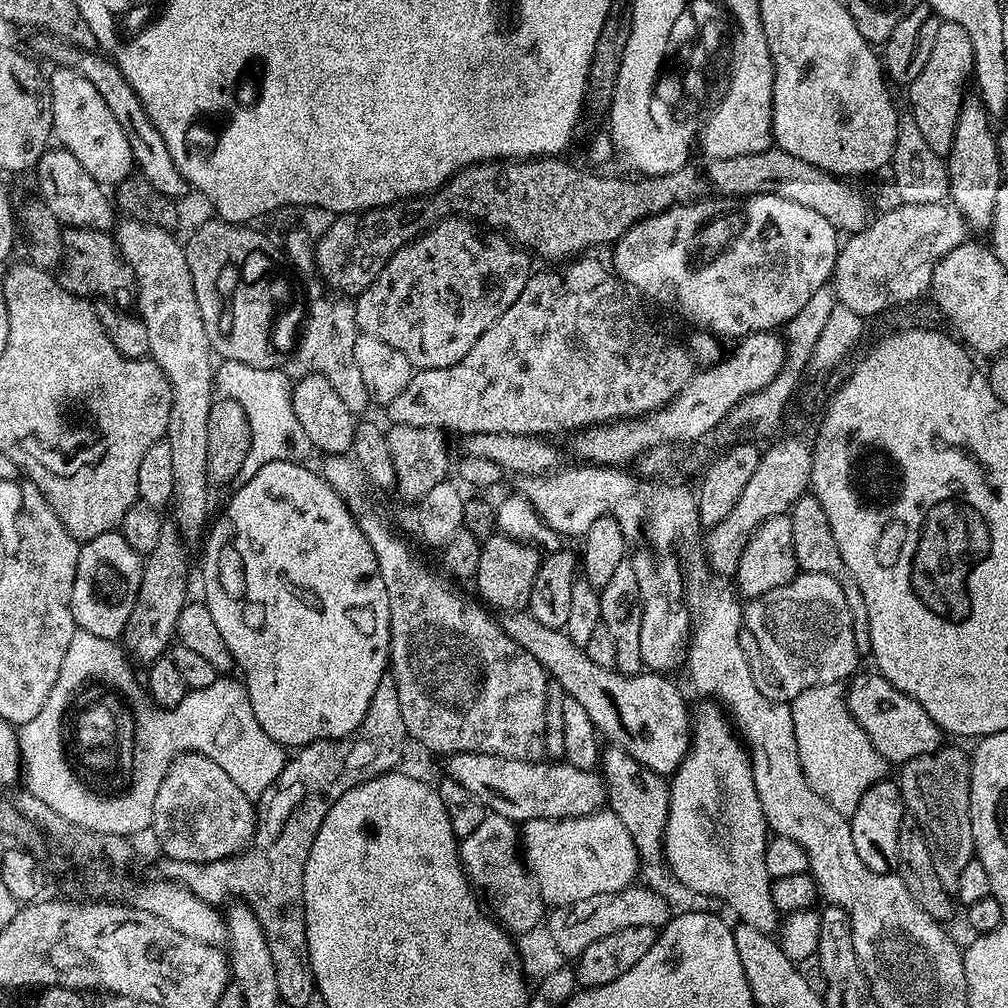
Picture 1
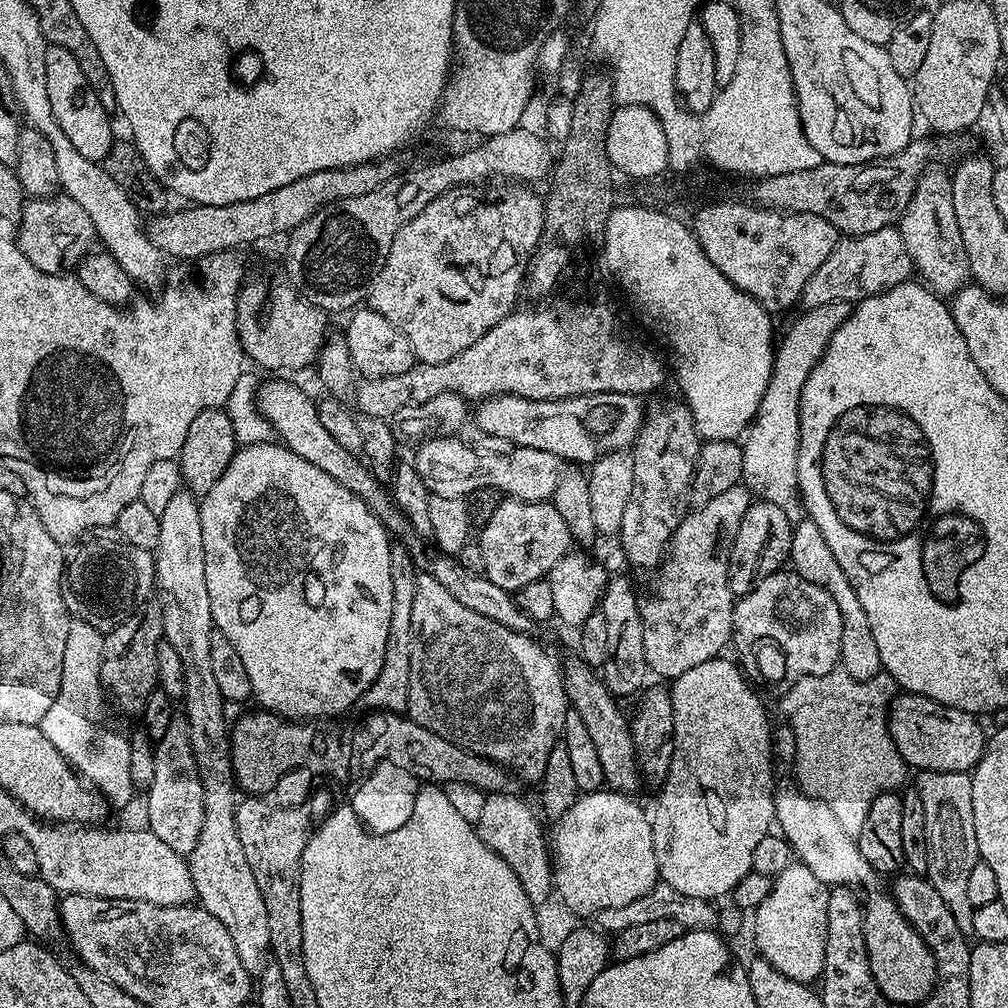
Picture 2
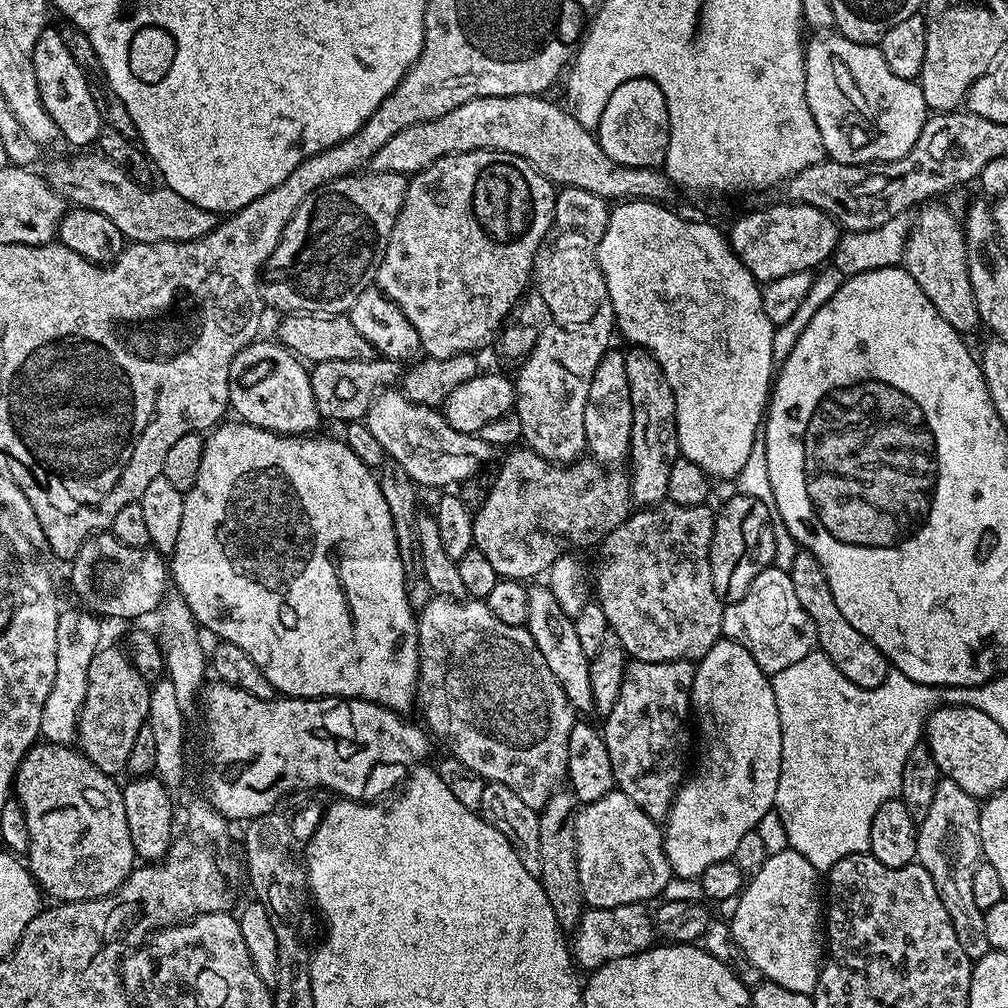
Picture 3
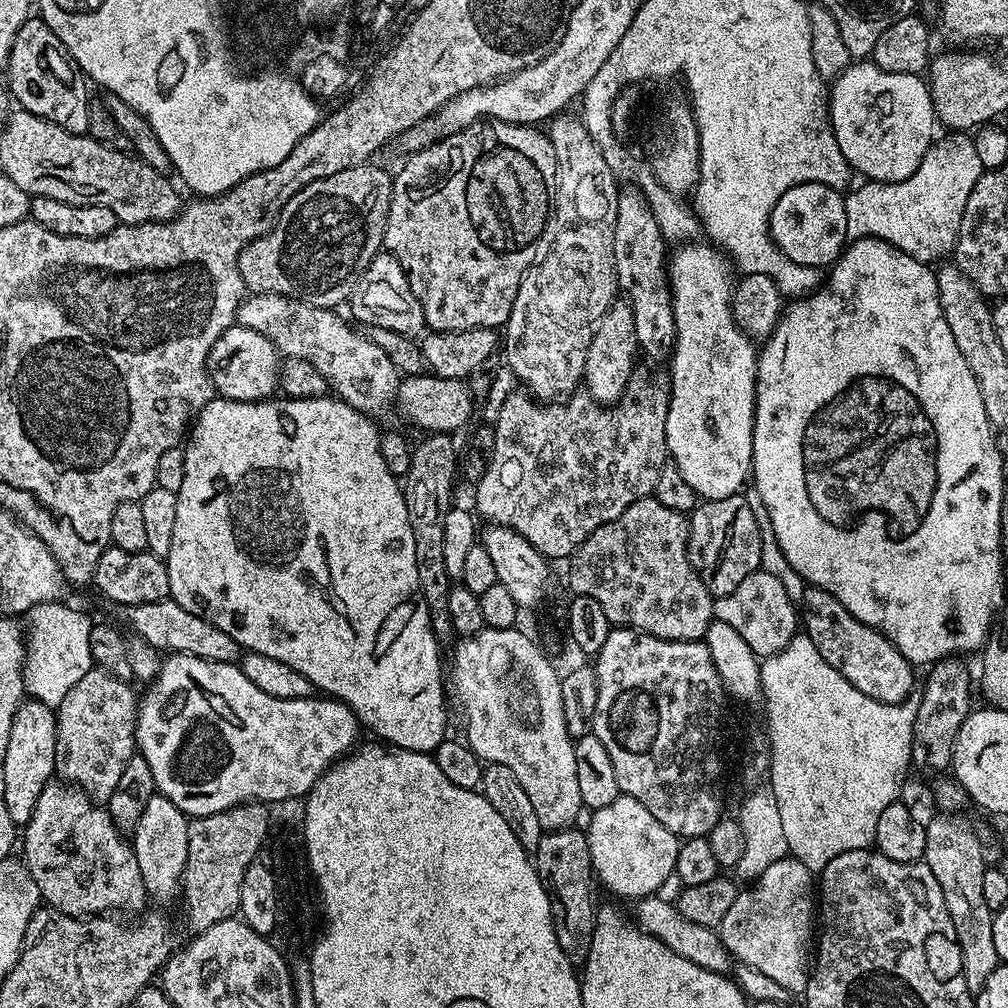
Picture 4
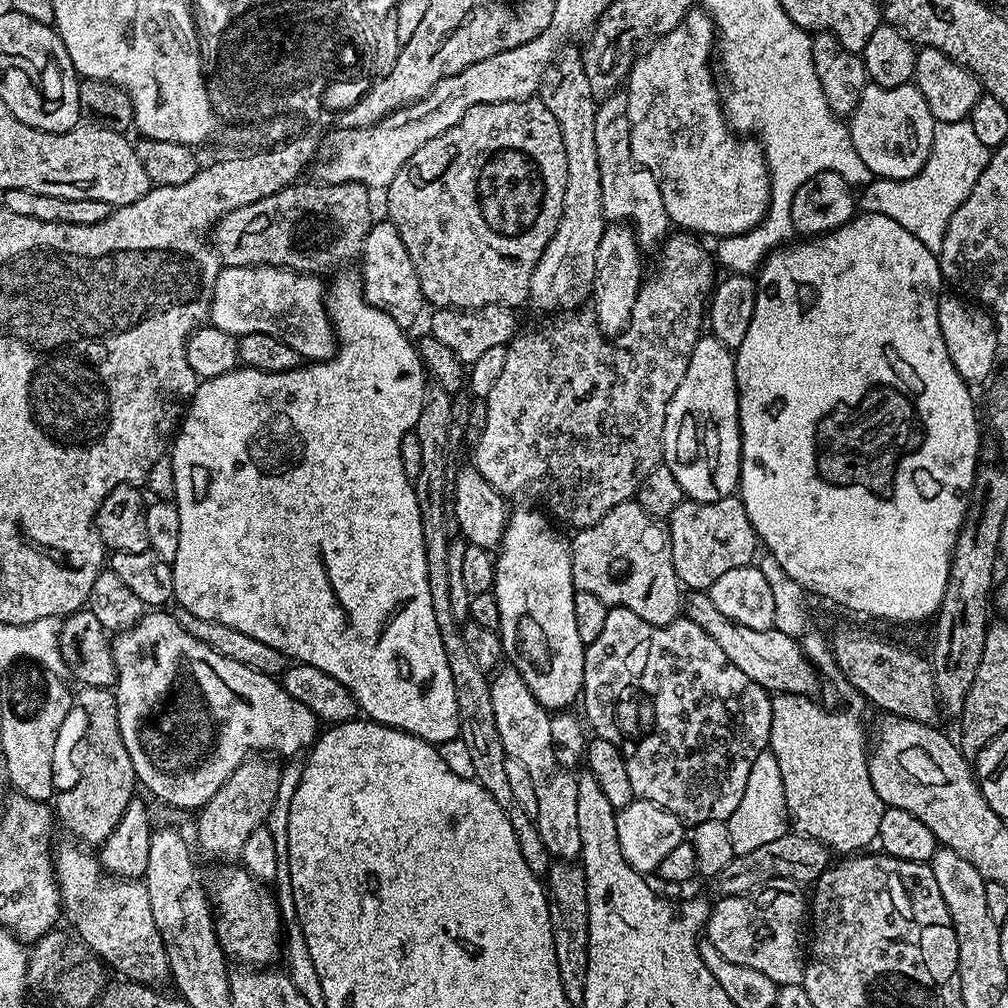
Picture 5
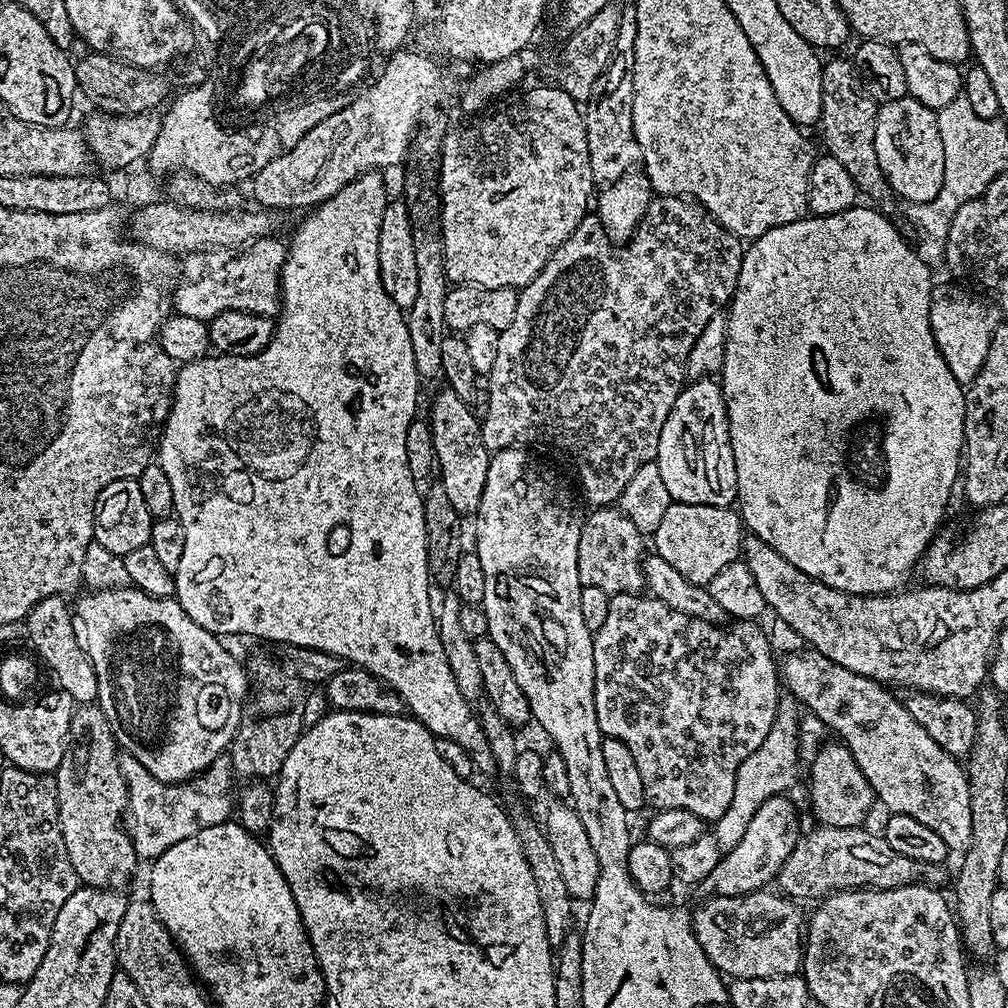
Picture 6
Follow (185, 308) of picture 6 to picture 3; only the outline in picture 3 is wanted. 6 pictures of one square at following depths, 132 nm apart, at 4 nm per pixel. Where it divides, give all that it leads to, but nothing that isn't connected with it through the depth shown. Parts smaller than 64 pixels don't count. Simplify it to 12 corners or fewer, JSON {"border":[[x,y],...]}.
{"border":[[381,392],[366,423],[417,486],[460,484],[493,445]]}

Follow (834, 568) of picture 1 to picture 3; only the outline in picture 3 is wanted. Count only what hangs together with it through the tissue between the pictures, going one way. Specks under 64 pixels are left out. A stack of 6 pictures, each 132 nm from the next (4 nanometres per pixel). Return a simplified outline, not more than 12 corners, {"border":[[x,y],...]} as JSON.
{"border":[[800,550],[787,570],[816,643],[854,686],[876,688],[888,659],[834,606],[826,570]]}

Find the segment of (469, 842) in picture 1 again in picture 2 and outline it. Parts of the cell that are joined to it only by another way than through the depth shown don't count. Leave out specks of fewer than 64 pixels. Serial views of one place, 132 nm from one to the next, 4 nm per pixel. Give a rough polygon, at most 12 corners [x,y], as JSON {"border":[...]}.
{"border":[[487,793],[478,838],[537,905],[554,891],[537,809]]}

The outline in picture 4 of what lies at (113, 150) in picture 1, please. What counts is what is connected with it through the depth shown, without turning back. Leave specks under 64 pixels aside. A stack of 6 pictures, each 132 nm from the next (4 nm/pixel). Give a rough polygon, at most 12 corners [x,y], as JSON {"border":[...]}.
{"border":[[29,18],[6,83],[23,111],[87,133],[89,85]]}

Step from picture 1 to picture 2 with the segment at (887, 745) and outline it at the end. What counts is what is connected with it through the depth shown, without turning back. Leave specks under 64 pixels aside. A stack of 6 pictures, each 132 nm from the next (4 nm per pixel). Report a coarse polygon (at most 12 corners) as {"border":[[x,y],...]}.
{"border":[[900,694],[888,729],[909,769],[971,773],[986,731],[966,710]]}

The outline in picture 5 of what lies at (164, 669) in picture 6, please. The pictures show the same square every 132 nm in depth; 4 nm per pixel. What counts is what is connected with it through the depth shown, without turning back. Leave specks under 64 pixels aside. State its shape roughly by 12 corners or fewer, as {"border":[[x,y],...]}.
{"border":[[168,610],[112,640],[137,781],[203,808],[316,715]]}

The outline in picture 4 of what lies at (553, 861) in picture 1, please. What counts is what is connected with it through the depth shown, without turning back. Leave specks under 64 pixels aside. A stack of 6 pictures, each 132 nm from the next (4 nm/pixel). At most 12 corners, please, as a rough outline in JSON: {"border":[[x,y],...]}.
{"border":[[621,794],[586,824],[592,870],[618,896],[673,879],[681,837]]}

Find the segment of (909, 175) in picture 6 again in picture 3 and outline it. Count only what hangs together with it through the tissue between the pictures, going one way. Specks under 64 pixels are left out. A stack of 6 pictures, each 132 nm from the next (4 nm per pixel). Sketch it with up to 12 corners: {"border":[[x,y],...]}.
{"border":[[804,45],[806,102],[825,153],[897,160],[930,109],[879,47]]}

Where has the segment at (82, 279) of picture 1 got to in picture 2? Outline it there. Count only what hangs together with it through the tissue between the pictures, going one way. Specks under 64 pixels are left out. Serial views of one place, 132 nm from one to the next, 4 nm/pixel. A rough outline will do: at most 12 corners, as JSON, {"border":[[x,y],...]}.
{"border":[[63,194],[29,199],[16,247],[38,270],[75,269],[97,240]]}

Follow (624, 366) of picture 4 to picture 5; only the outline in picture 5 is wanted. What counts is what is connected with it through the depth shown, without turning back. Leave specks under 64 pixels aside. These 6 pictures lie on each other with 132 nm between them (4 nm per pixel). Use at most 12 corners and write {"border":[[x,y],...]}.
{"border":[[612,222],[598,242],[590,298],[600,331],[628,327],[640,293],[636,234]]}

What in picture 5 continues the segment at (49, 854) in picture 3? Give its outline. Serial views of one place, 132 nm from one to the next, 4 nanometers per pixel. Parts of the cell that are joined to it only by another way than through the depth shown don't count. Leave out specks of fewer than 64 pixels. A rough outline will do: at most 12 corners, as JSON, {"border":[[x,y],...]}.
{"border":[[54,848],[63,915],[125,981],[169,979],[140,880]]}

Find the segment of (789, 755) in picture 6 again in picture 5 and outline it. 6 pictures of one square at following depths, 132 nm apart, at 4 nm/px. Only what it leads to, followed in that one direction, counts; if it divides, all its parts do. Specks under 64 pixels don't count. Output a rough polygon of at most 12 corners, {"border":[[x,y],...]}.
{"border":[[754,758],[727,818],[734,854],[789,835],[782,770]]}

